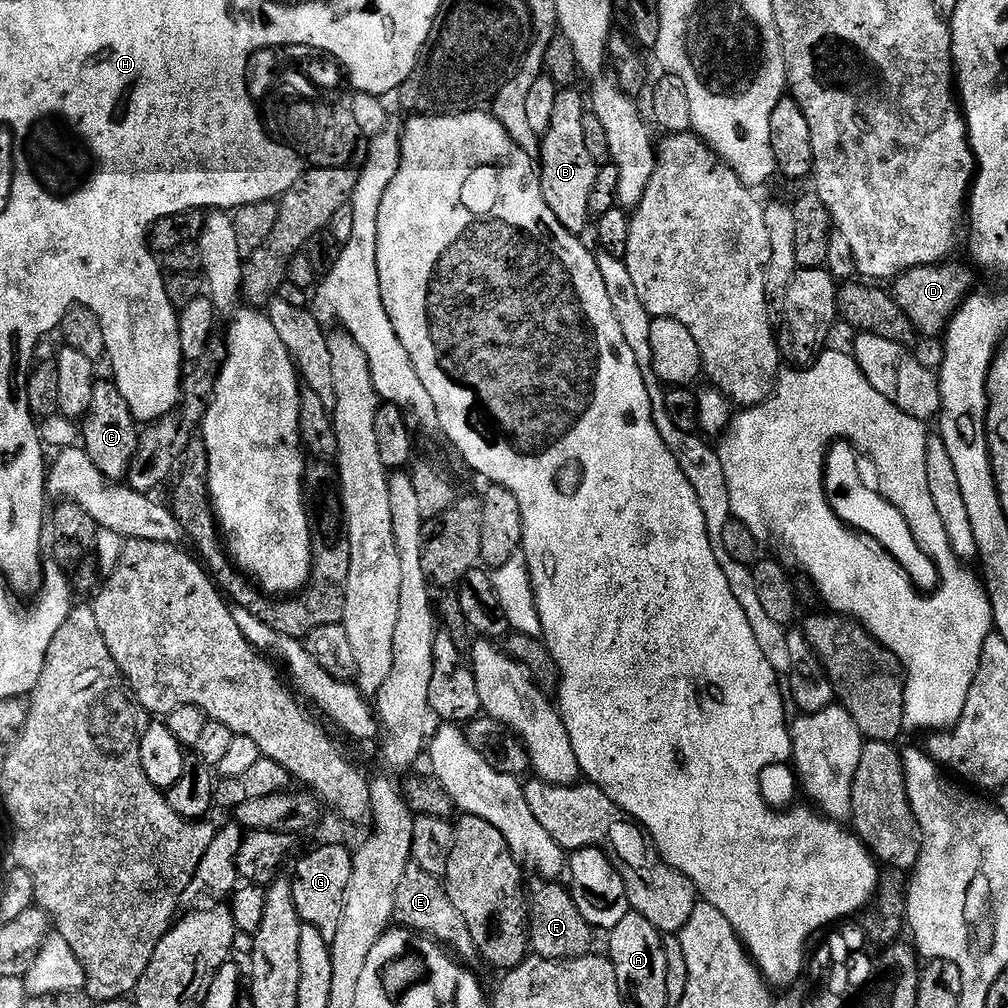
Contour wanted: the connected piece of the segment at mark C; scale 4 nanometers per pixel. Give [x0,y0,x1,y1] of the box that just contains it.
[82,381,140,482]

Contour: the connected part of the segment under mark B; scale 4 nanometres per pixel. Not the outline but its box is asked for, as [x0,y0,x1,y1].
[538,86,596,233]

